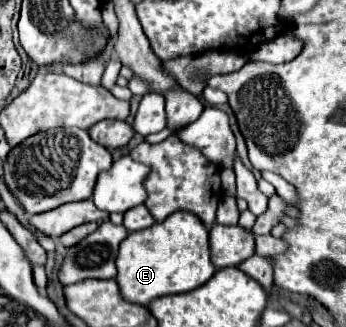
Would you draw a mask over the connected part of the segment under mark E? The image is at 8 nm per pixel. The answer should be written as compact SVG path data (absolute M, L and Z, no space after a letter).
M175 212L165 222L155 222L151 228L131 232L121 242L115 262L115 280L121 296L127 302L145 306L161 296L183 294L199 288L215 274L215 266L209 256L209 232L191 212Z

